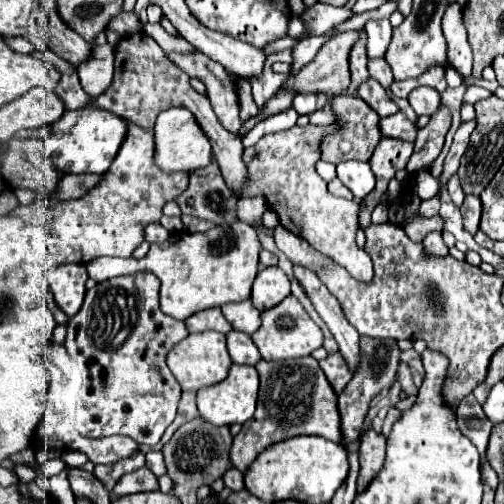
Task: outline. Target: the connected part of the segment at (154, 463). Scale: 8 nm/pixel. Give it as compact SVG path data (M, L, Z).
M149 450L145 456L147 456L147 468L149 468L153 474L157 474L157 476L165 474L165 464L163 464L163 454L161 454L161 452Z

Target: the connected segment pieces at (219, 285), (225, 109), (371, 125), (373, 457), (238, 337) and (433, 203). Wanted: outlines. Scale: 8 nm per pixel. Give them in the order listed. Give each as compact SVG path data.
M235 220L233 226L217 226L199 234L173 232L165 242L151 246L141 260L99 256L87 264L87 272L95 282L139 270L153 272L161 280L161 310L177 320L185 320L197 310L247 300L259 272L259 252L261 242L257 232L249 224Z
M199 50L187 54L169 52L167 58L185 70L191 78L197 78L207 86L207 98L211 100L211 106L223 128L229 132L239 132L243 122L239 120L239 94L233 74L229 74L219 62L213 62Z
M337 98L337 102L333 102L335 110L337 110L337 120L345 122L345 126L325 138L325 146L323 150L323 162L331 162L331 164L341 164L345 160L361 160L361 162L369 162L369 158L373 156L373 150L377 146L377 142L381 140L381 134L377 130L377 112L373 112L361 98Z
M373 428L365 430L361 434L361 448L359 448L359 478L357 478L357 490L365 490L365 486L373 480L373 476L381 470L385 460L385 436L381 432L375 432Z
M231 330L227 334L227 350L231 354L231 360L235 364L249 364L255 366L261 360L261 354L257 350L257 346L253 344L251 336L247 336L245 332L235 332Z
M437 192L433 198L422 201L418 210L418 213L425 218L430 218L437 215L439 212L439 206L441 206L441 192Z

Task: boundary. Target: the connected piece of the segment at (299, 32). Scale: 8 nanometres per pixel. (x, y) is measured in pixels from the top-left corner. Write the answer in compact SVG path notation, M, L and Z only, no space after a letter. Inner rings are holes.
M292 16L289 21L289 30L287 35L295 38L302 36L307 31L303 21L298 16Z

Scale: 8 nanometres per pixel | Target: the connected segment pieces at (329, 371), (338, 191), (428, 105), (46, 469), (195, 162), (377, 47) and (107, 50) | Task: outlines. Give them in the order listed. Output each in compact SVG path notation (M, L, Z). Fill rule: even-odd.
M333 352L325 360L319 360L319 366L323 368L327 380L333 384L335 392L341 394L343 388L347 386L347 382L351 380L351 376L353 376L349 372L349 366L345 364L345 358L341 356L341 352Z
M331 180L329 182L329 192L333 194L333 196L341 196L341 198L347 198L347 200L353 200L353 194L341 184L341 180Z
M417 88L409 94L409 104L419 116L433 116L441 106L441 96L433 88Z
M56 458L41 465L40 470L44 474L54 476L59 474L65 467L65 463L60 458Z
M169 108L159 114L155 122L155 154L153 162L159 170L171 174L171 172L193 172L201 166L207 166L213 158L209 140L205 138L201 126L193 118L193 114L185 108Z
M369 20L365 24L367 32L367 56L379 58L385 54L389 40L391 40L391 24L389 20Z
M95 46L91 58L87 58L85 64L81 62L77 66L79 80L85 92L101 92L101 89L110 86L114 75L113 56L113 46Z

